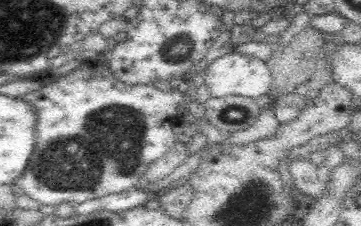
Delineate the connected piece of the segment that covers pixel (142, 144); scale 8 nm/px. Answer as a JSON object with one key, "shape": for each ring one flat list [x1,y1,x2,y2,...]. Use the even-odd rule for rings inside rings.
{"shape":[[81,64,71,73,55,77,50,79,50,85,46,87,40,87,38,91,34,93,28,93,28,95,22,95,22,100,33,107,33,111,36,111,36,139,34,139,34,151,30,155,30,163,26,167,26,171,22,173,22,177,16,181,16,186,22,190,24,195,37,201,41,206,51,205,57,208,68,209,70,206,82,203,89,199,96,199,104,197,105,195,122,193,128,191,138,185,143,184,143,175,146,173,146,169,150,163,160,159,166,151,168,151,181,137,178,130,181,125,186,121,186,104,189,102,192,93,183,89,171,89,168,91,160,90,154,85,136,85,136,87,130,87,127,83,122,81,116,81,112,77,112,73,108,69,104,69,102,65]]}

